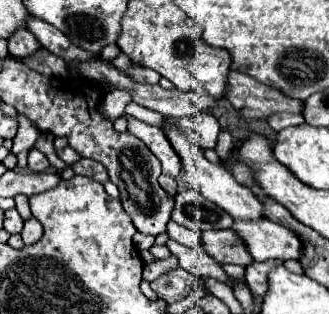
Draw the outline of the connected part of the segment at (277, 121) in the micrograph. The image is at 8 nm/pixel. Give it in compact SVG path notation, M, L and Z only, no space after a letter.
M277 112L275 116L269 116L267 118L267 124L275 130L275 132L279 132L279 130L283 130L283 128L287 128L287 126L299 126L299 124L303 124L305 120L303 120L303 116L301 114L285 114L285 112Z

